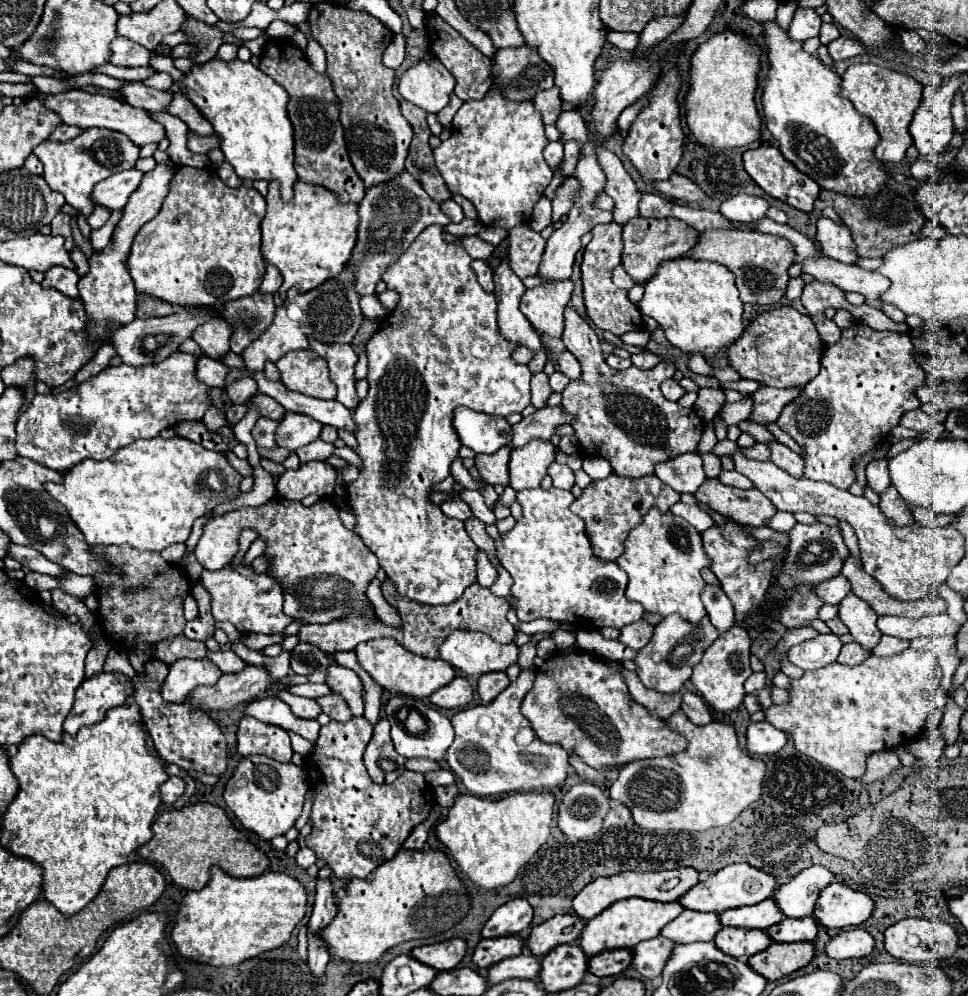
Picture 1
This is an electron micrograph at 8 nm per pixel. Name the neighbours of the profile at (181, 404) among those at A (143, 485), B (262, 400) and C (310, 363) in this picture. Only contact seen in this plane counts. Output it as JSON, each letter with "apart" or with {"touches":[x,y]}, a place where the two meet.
{"A":{"touches":[112,455]},"B":"apart","C":"apart"}

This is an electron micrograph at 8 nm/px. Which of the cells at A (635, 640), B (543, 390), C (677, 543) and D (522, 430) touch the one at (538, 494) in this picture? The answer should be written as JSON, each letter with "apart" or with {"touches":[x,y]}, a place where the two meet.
{"A":{"touches":[630,623]},"B":"apart","C":{"touches":[626,587]},"D":"apart"}

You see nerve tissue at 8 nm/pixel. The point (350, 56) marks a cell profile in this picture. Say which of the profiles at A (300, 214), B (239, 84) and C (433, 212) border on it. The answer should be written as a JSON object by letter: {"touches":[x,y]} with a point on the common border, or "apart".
{"A":"apart","B":"apart","C":{"touches":[385,180]}}

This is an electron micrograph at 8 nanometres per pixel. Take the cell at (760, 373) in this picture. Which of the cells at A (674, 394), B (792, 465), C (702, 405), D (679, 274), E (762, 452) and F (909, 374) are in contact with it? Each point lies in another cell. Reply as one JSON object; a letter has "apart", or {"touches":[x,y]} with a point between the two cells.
{"A":"apart","B":"apart","C":"apart","D":{"touches":[737,340]},"E":"apart","F":{"touches":[820,367]}}

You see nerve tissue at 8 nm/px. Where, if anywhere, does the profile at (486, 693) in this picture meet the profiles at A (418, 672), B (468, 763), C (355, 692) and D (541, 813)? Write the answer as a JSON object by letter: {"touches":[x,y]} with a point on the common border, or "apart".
{"A":"apart","B":{"touches":[497,696]},"C":"apart","D":"apart"}

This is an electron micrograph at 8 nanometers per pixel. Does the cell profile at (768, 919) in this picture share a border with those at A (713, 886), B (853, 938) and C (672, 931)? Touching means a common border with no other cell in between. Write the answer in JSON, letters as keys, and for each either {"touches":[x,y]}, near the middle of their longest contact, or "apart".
{"A":{"touches":[744,905]},"B":"apart","C":{"touches":[718,920]}}

